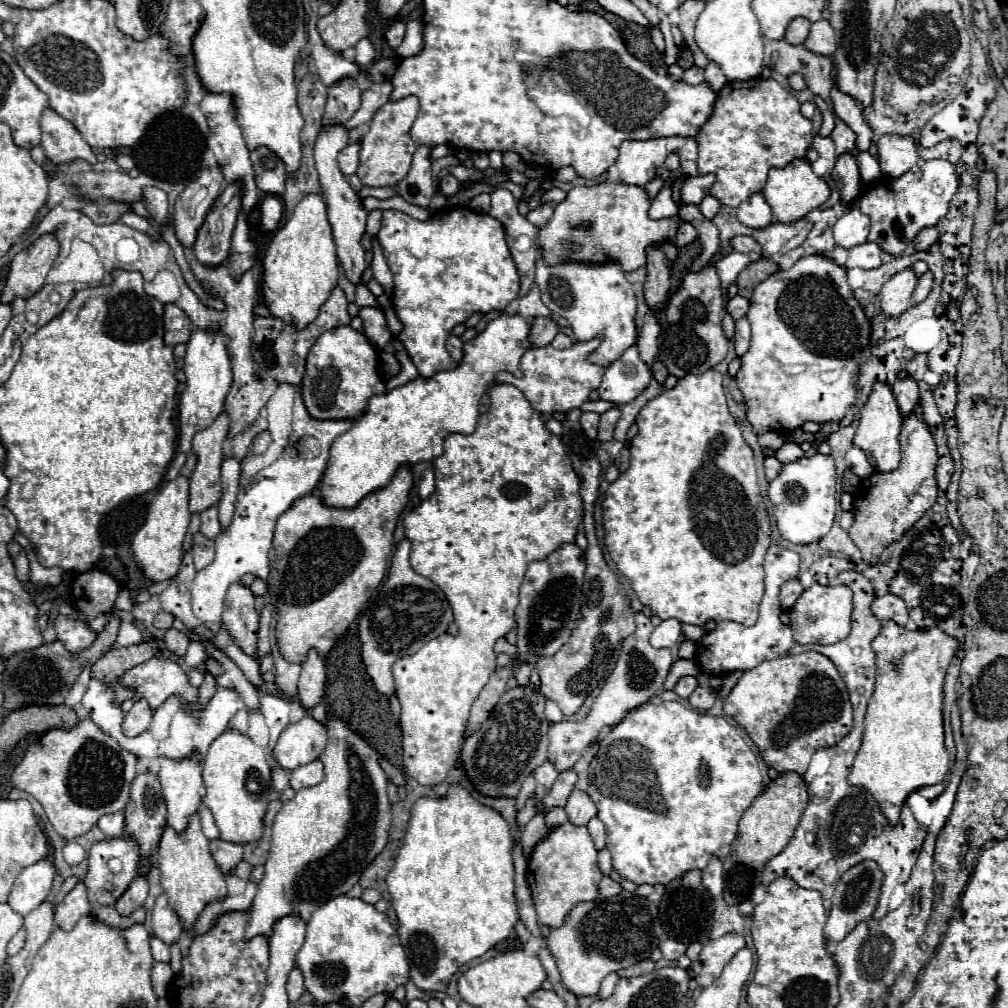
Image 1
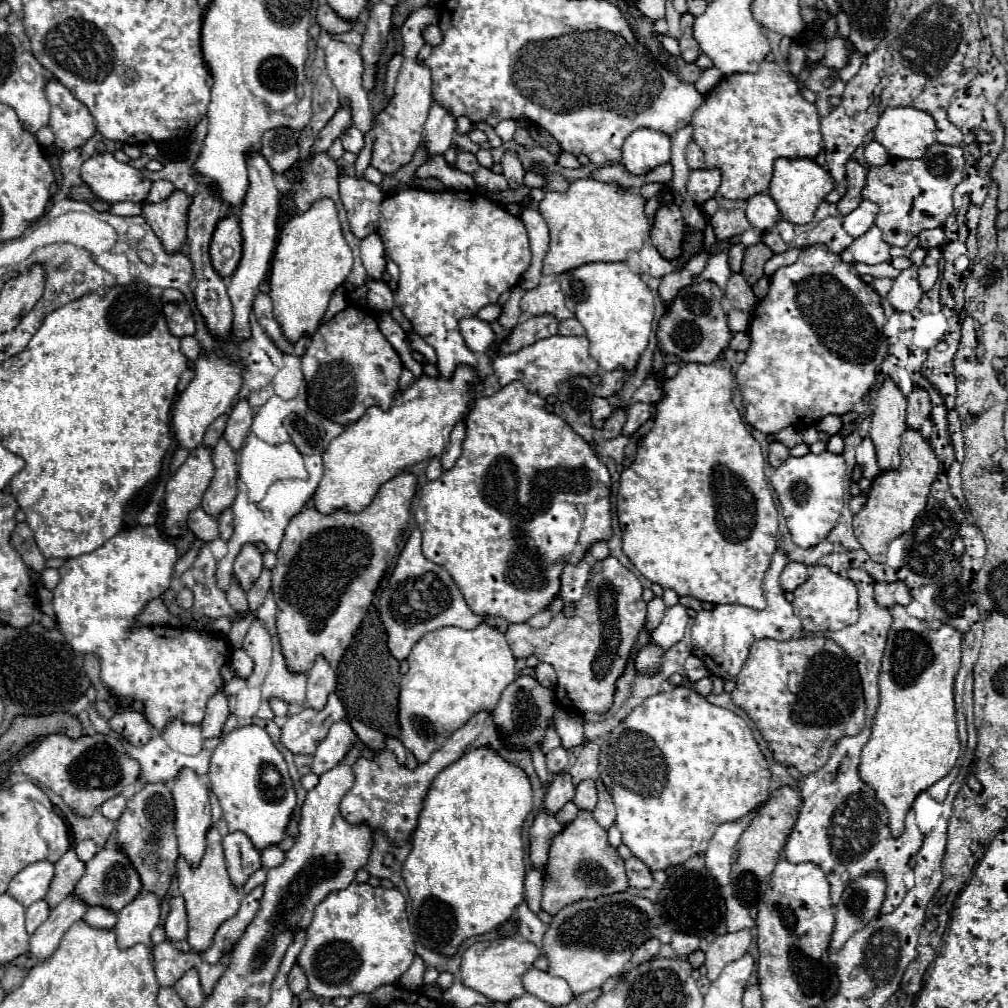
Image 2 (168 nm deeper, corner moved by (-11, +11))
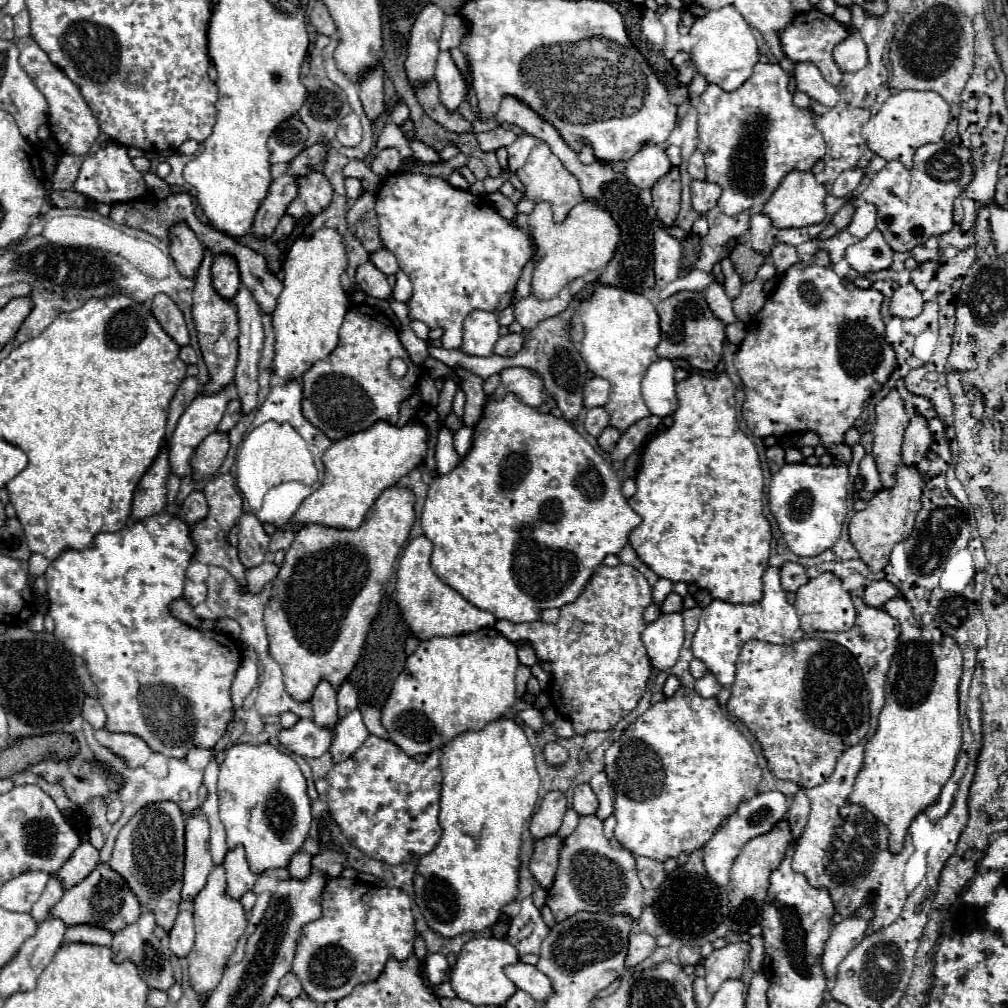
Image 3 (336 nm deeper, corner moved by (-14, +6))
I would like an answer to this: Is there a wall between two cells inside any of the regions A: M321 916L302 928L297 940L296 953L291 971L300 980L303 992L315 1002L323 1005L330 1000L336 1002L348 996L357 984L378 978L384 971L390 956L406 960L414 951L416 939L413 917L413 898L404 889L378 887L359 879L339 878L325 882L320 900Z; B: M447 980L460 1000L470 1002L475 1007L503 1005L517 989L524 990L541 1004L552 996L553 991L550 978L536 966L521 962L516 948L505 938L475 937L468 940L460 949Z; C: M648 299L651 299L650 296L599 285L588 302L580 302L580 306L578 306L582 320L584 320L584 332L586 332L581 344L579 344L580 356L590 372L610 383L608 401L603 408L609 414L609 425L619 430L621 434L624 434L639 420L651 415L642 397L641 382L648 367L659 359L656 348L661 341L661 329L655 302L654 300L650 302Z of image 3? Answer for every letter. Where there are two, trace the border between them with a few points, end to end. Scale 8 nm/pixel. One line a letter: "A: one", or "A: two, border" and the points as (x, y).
A: one
B: two, border (519, 961), (510, 963), (503, 969), (503, 973), (517, 988)
C: one

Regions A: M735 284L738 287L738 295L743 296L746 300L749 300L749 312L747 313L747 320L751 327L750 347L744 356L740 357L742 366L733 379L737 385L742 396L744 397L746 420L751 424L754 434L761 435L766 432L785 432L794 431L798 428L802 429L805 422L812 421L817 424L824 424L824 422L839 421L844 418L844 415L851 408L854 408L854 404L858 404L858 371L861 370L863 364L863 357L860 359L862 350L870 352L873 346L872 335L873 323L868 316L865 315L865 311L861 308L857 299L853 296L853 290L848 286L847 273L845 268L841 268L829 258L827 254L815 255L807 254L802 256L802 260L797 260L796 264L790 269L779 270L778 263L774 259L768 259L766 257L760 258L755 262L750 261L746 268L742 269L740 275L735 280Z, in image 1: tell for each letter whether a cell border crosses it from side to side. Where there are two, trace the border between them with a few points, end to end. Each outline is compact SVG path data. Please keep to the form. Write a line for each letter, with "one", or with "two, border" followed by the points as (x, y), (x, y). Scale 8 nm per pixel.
A: two, border (779, 270), (768, 275), (752, 291), (749, 301)

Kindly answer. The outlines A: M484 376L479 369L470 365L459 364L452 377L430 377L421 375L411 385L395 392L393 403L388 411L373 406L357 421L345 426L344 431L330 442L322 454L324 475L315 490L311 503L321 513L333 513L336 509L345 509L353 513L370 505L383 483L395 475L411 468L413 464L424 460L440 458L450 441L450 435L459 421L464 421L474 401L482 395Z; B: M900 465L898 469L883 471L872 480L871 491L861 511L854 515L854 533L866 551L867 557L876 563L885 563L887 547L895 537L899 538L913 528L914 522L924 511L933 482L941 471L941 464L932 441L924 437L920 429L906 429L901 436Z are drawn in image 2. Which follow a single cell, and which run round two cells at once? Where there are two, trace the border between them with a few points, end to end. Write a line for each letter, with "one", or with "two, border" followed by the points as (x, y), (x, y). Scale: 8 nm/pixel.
A: one
B: one

